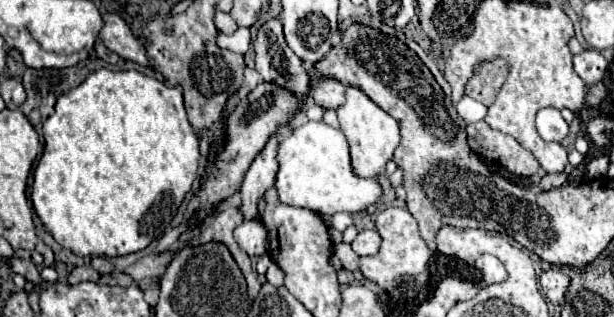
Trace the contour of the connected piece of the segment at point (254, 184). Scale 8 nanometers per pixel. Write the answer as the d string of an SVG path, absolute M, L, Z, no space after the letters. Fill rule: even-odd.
M271 137L265 149L259 153L259 157L251 163L241 189L239 189L239 213L243 215L245 221L249 219L259 219L259 199L265 195L269 187L275 185L275 175L277 175L277 137Z

